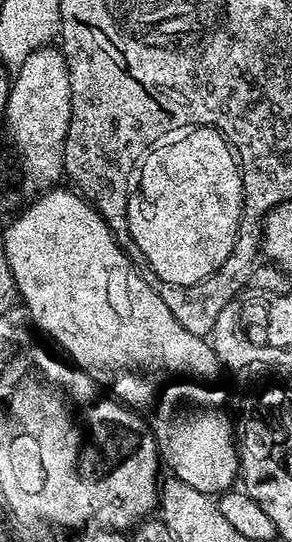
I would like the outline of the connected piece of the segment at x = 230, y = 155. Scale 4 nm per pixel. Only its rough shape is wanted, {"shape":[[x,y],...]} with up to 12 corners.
{"shape":[[197,127],[153,147],[129,231],[154,278],[225,263],[243,212],[229,142]]}

